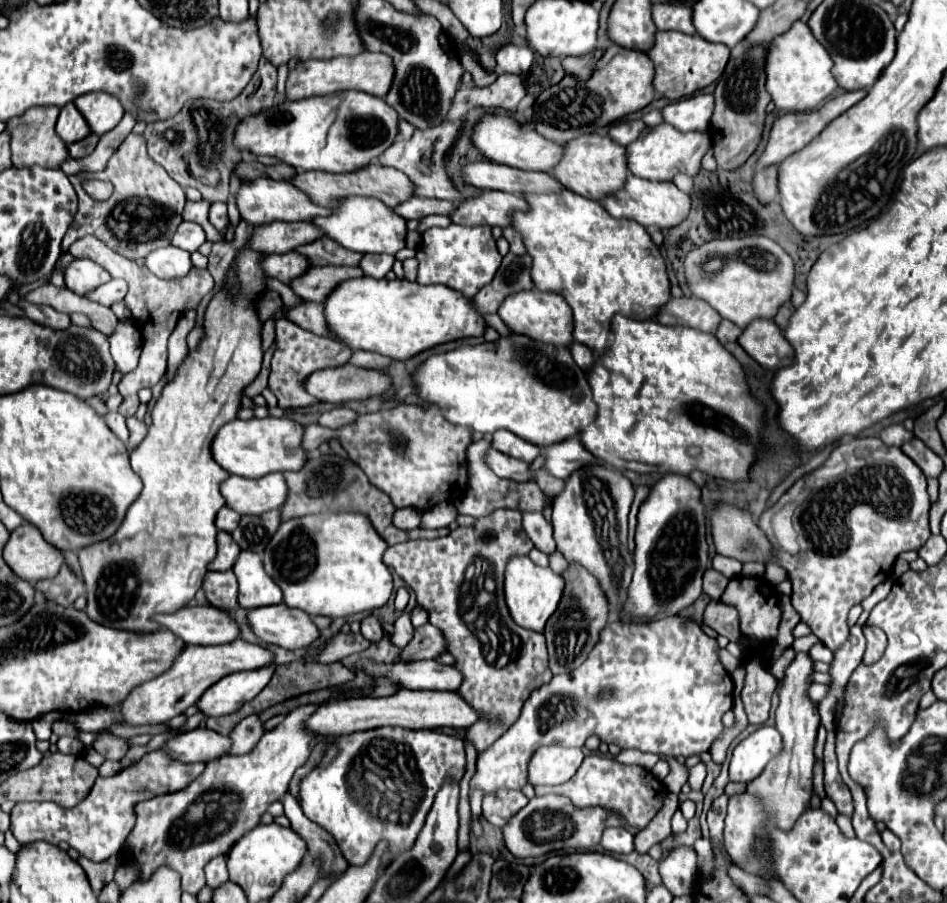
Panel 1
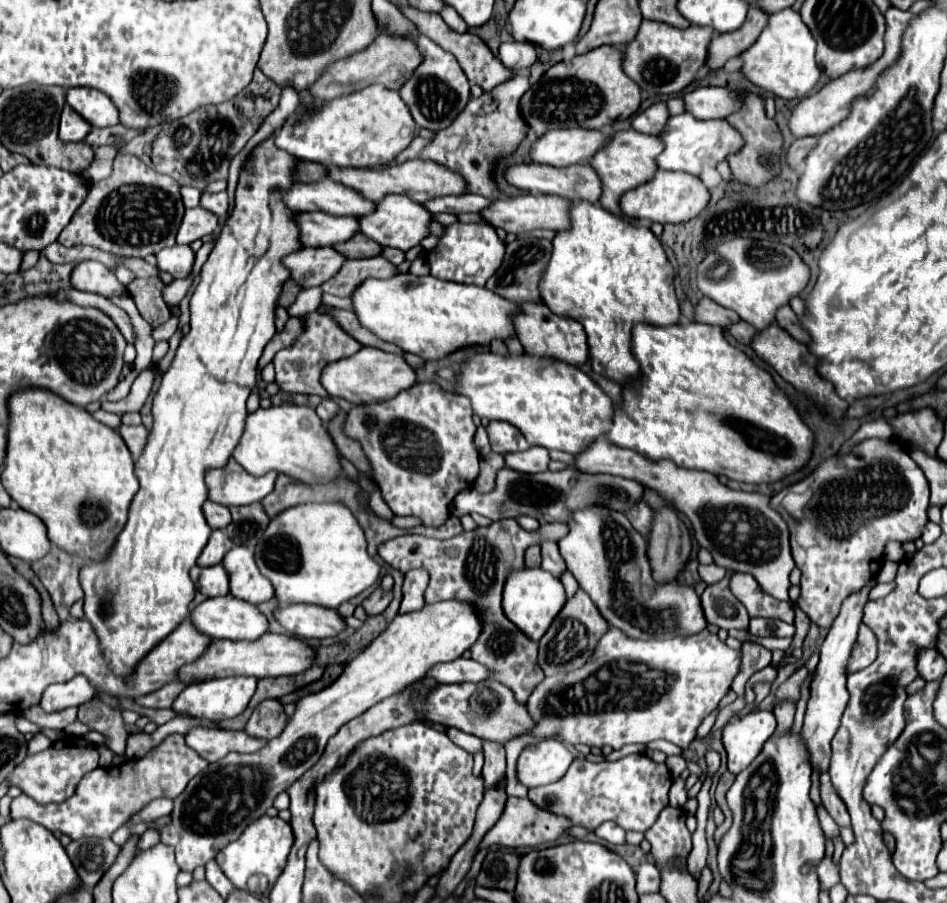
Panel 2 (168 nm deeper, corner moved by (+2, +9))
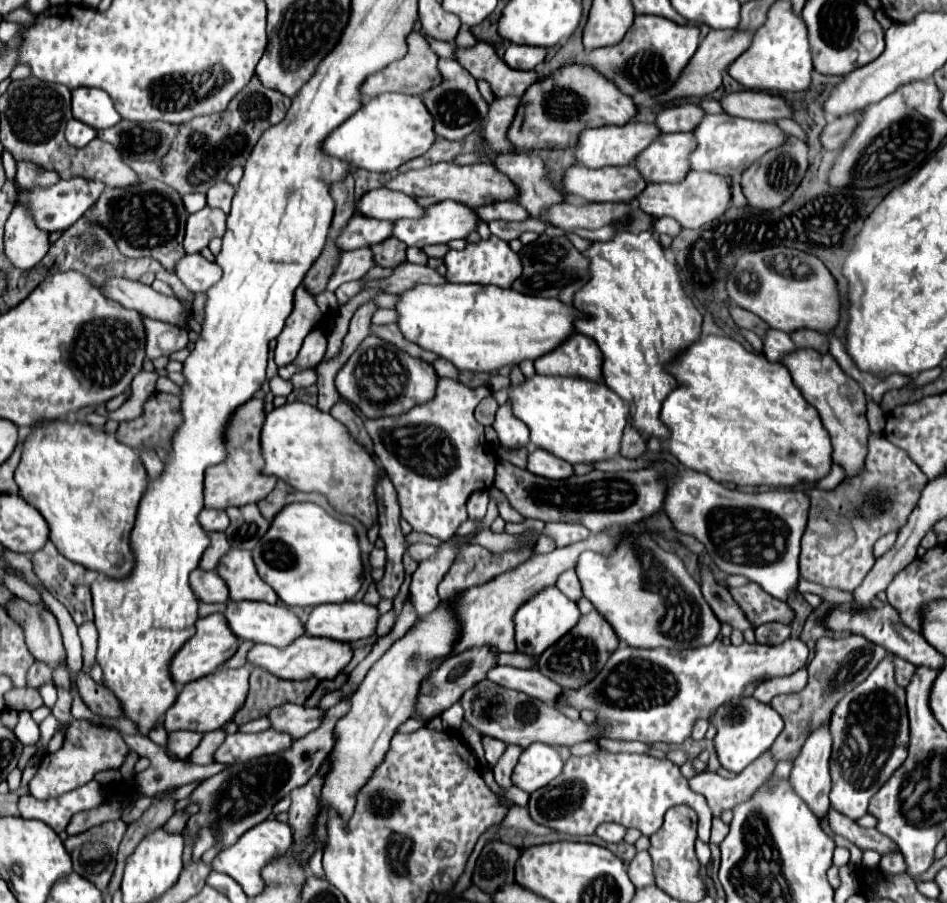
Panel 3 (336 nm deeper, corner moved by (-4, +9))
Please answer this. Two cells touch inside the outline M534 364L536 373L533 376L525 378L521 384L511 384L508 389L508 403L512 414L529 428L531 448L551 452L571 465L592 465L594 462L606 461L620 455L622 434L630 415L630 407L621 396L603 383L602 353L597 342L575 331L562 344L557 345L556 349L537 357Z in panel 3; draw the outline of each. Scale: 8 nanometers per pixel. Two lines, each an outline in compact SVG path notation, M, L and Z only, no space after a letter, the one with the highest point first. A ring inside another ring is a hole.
M576 331L556 349L537 357L534 364L536 374L602 381L602 353L597 342Z
M533 374L508 389L512 414L530 431L531 448L541 448L571 465L606 461L620 455L630 407L603 381Z

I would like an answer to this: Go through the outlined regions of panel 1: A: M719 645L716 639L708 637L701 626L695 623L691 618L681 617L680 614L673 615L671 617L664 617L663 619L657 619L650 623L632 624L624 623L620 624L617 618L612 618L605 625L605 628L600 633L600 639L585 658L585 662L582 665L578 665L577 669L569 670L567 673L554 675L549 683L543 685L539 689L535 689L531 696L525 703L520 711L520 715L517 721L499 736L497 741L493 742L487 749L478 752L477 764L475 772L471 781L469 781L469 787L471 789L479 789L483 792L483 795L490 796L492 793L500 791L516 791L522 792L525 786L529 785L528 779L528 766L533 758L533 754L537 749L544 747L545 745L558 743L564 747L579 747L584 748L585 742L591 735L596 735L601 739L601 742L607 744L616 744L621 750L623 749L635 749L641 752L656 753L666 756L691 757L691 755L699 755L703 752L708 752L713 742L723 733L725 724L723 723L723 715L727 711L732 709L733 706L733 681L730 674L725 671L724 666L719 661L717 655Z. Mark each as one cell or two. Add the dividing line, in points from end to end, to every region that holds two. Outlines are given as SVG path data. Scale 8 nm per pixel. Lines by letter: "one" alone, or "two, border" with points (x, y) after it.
A: one

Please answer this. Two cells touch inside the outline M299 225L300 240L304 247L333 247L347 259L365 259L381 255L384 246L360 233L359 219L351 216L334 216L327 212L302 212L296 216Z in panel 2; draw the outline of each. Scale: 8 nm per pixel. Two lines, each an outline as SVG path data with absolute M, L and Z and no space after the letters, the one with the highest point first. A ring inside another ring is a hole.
M302 212L296 216L296 223L304 247L333 247L360 233L359 219L327 212Z
M362 233L353 236L351 240L334 244L333 248L344 254L347 259L372 258L381 255L384 251L384 246Z

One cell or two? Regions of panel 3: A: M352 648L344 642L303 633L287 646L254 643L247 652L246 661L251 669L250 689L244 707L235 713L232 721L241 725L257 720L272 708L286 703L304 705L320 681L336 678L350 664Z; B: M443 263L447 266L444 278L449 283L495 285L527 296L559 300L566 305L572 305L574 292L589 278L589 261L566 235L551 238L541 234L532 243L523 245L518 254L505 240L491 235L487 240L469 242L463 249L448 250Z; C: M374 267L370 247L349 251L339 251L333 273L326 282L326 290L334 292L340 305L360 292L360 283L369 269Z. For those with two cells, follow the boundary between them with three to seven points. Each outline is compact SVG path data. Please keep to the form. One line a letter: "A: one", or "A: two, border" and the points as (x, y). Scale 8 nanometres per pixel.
A: two, border (251, 669), (260, 667), (266, 669), (271, 674), (286, 679), (316, 677), (320, 680)
B: two, border (518, 254), (521, 270), (510, 284), (510, 288)
C: two, border (360, 281), (344, 282), (334, 293)

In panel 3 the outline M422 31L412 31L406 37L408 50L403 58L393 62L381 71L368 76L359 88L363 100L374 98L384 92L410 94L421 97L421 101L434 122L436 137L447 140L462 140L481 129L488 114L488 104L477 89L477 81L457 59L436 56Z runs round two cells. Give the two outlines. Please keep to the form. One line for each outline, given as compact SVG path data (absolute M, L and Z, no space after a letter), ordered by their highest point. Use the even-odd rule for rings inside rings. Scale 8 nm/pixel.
M412 31L406 37L408 50L403 58L393 62L381 71L368 76L359 88L363 100L374 98L384 92L395 92L420 96L427 89L441 83L441 74L438 69L439 57L436 56L429 42L424 38L422 31Z
M439 59L438 69L441 83L420 94L421 101L433 117L436 137L459 141L464 139L464 136L481 129L488 114L488 104L481 97L475 78L465 71L457 59Z

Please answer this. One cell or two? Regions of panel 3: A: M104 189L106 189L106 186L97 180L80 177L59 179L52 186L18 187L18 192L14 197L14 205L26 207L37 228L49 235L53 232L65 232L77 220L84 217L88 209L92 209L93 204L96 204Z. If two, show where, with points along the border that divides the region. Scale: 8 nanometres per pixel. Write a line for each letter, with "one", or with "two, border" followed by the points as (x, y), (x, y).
A: one

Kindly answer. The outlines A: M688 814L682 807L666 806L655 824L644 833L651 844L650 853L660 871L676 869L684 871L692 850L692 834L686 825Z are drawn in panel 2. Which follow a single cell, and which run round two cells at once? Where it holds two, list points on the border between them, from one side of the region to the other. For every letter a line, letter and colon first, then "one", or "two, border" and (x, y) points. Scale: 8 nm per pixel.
A: one

